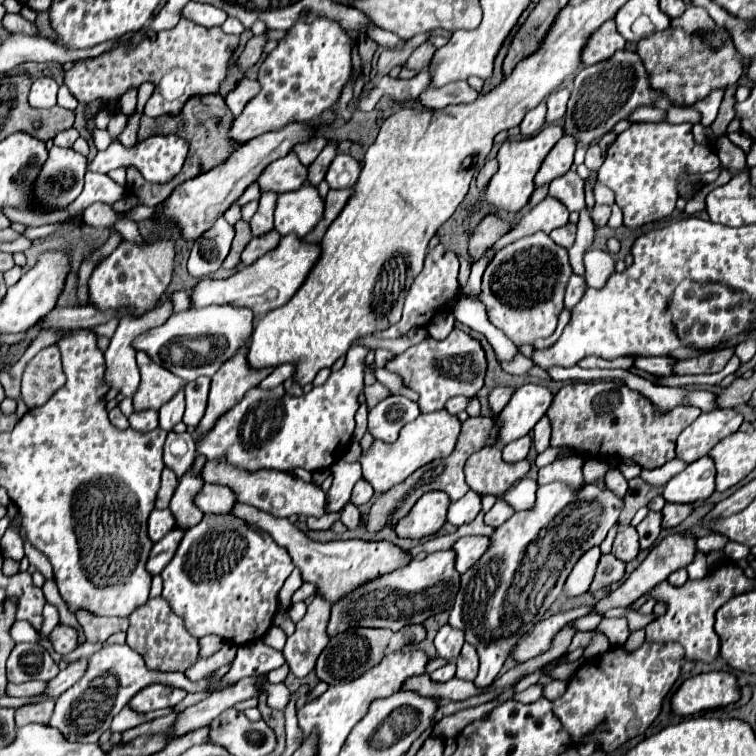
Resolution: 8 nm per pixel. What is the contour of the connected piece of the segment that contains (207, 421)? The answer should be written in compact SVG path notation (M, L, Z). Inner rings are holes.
M248 343L246 347L242 347L242 351L238 351L238 355L234 355L234 359L222 363L218 373L214 373L212 385L210 385L208 409L200 425L196 427L198 437L208 429L212 429L216 419L224 415L230 407L234 407L250 387L260 385L260 381L274 371L274 367L266 367L266 371L248 371L246 349L248 349Z

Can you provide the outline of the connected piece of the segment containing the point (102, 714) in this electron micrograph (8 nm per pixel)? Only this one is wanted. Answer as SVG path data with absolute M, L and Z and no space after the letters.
M126 643L124 645L104 645L98 653L94 653L88 659L88 667L84 677L64 691L54 705L54 713L48 721L50 727L56 727L66 735L66 739L76 741L76 743L98 743L100 735L110 731L112 717L126 707L126 703L146 685L150 683L168 683L178 689L186 689L188 693L194 693L206 687L206 679L200 679L196 683L188 681L184 673L158 673L158 671L148 671L146 665L142 663L142 657L132 651Z

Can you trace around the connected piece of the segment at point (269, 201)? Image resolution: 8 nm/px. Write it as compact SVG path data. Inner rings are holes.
M266 193L260 197L260 207L256 211L256 215L252 217L250 225L252 225L252 235L266 235L266 231L274 229L274 221L272 221L272 213L274 213L274 205L276 205L278 195L276 193Z

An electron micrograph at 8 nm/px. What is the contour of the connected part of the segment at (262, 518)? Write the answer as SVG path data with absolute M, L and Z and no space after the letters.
M236 503L234 511L230 511L234 517L246 519L246 523L256 525L258 529L266 531L272 535L272 539L286 547L286 551L290 553L294 565L300 569L302 581L308 583L316 583L318 585L318 595L322 595L324 599L336 603L342 595L346 595L348 591L356 589L358 583L366 583L378 575L390 573L398 567L402 567L406 561L410 561L408 553L402 551L400 547L388 543L388 541L360 541L360 539L348 539L348 541L330 541L330 543L318 543L306 537L306 533L302 533L290 519L280 519L274 517L266 511L260 511L256 507L244 505L244 503Z

